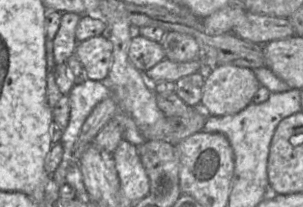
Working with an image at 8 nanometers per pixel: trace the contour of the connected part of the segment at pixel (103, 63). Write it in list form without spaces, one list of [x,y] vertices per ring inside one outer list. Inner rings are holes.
[[[104,36],[89,38],[77,44],[75,56],[83,66],[87,80],[106,80],[111,65],[112,43]]]

